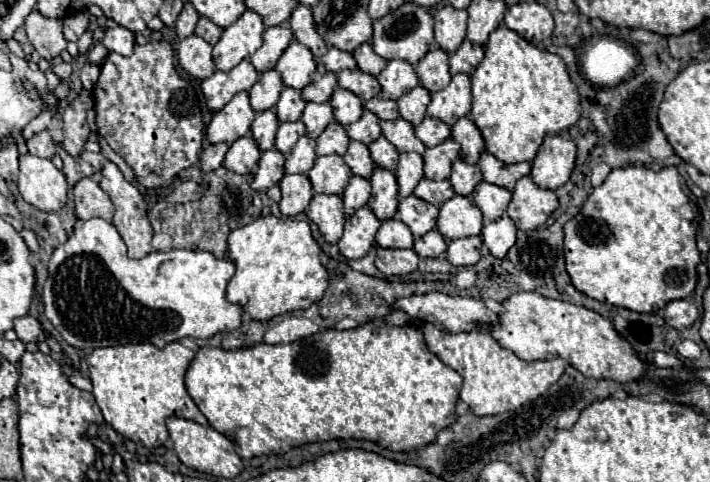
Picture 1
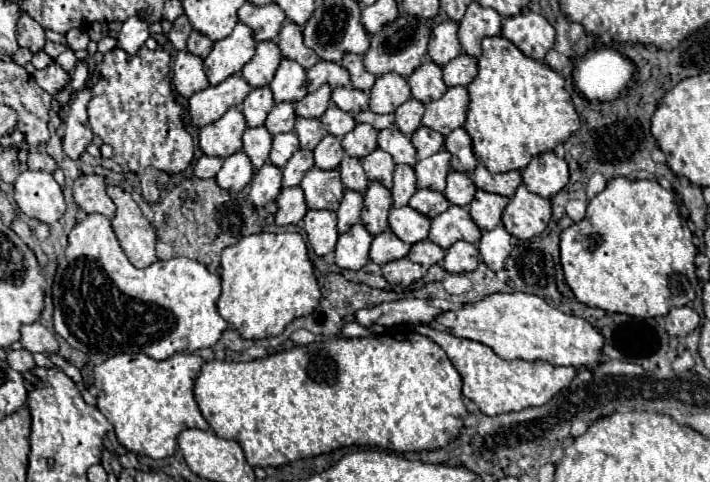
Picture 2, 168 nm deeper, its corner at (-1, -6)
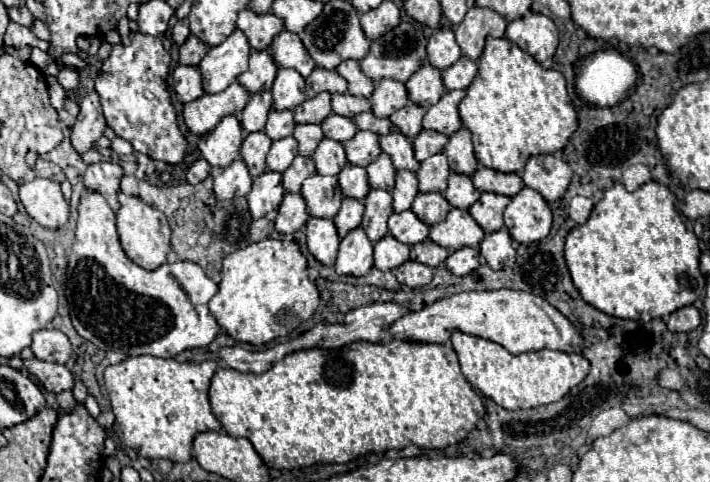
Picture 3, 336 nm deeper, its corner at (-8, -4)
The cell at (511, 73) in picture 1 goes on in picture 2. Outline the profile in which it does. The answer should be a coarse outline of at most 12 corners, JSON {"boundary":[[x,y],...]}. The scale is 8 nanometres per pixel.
{"boundary":[[485,38],[463,128],[489,172],[563,144],[555,70]]}

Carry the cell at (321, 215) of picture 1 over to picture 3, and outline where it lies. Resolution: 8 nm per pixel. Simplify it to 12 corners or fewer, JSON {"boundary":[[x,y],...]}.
{"boundary":[[310,218],[306,244],[334,266],[340,236],[332,220]]}

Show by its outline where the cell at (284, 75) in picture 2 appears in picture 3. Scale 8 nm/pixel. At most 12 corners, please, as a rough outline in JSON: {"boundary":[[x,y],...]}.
{"boundary":[[280,68],[272,86],[274,110],[306,100],[306,84],[292,68]]}

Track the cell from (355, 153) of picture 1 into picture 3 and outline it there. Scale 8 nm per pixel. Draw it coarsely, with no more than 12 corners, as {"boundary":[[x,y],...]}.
{"boundary":[[346,164],[338,174],[342,194],[364,200],[366,168]]}

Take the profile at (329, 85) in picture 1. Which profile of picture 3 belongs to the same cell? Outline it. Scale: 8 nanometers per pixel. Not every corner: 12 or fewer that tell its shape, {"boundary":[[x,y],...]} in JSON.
{"boundary":[[320,92],[294,110],[296,124],[322,122],[330,112],[332,94]]}

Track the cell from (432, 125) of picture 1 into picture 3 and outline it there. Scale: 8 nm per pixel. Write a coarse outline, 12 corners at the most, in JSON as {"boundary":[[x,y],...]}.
{"boundary":[[422,130],[414,138],[416,160],[442,152],[448,136]]}

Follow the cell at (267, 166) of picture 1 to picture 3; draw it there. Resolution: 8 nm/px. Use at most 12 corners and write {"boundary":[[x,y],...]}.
{"boundary":[[282,174],[254,178],[246,196],[252,218],[280,206]]}

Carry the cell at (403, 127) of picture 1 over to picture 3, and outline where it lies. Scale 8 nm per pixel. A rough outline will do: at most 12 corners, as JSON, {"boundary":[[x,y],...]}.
{"boundary":[[402,132],[380,136],[396,170],[416,172],[412,142]]}

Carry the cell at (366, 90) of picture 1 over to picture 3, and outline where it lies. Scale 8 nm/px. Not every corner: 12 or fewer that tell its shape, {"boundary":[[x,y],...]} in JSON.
{"boundary":[[334,94],[332,110],[356,116],[372,108],[368,98]]}

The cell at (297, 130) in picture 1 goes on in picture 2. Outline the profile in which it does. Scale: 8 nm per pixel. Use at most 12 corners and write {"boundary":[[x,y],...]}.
{"boundary":[[295,132],[275,134],[271,164],[283,168],[299,150]]}

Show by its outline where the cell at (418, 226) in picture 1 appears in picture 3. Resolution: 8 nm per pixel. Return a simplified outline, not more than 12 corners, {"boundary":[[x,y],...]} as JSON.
{"boundary":[[412,210],[394,212],[388,230],[412,246],[428,238],[430,226]]}

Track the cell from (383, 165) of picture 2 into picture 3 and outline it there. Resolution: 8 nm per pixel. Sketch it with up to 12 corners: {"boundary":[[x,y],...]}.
{"boundary":[[382,152],[366,166],[372,188],[394,188],[396,168]]}

